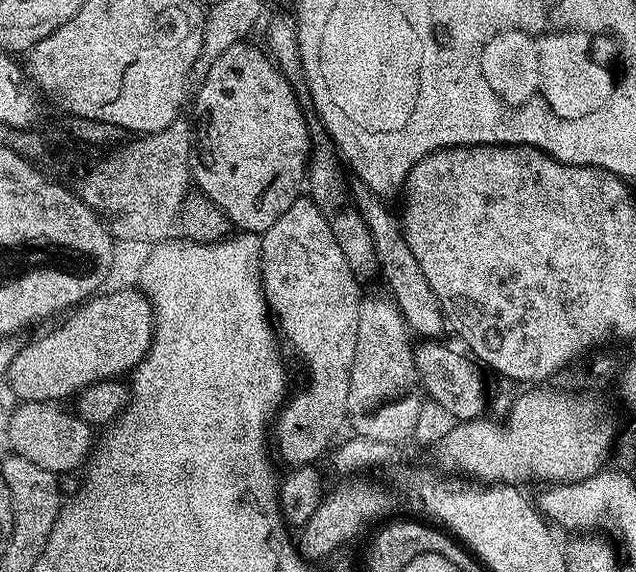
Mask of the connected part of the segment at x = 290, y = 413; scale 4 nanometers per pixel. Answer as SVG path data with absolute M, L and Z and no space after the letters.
M297 199L286 215L263 233L260 255L264 287L279 328L282 333L284 328L286 341L288 336L300 352L312 380L279 414L280 451L289 466L310 465L319 462L328 440L346 417L362 285L351 273L326 219L309 199Z

